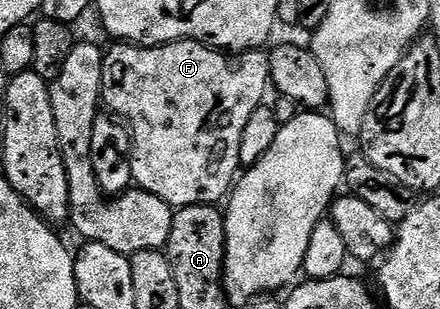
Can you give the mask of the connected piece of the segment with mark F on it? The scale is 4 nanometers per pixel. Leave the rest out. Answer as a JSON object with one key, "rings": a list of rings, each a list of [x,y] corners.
{"rings":[[[179,39],[177,43],[162,43],[158,47],[142,47],[134,43],[126,43],[123,41],[116,41],[111,44],[112,48],[107,48],[104,51],[104,64],[102,65],[102,103],[105,108],[113,116],[119,117],[125,124],[130,125],[132,133],[132,178],[135,186],[141,191],[149,191],[154,193],[154,197],[158,197],[162,201],[166,201],[169,207],[179,209],[181,207],[189,207],[190,205],[198,205],[203,203],[205,205],[216,205],[221,202],[231,192],[237,178],[238,172],[241,170],[240,166],[240,150],[242,149],[242,132],[246,130],[246,121],[250,121],[250,113],[254,113],[254,109],[258,109],[265,102],[264,94],[270,91],[270,80],[268,74],[270,73],[270,65],[268,64],[268,55],[263,50],[257,49],[255,51],[241,51],[239,53],[225,53],[216,50],[214,47],[207,47],[204,43],[196,43],[192,39]]]}

